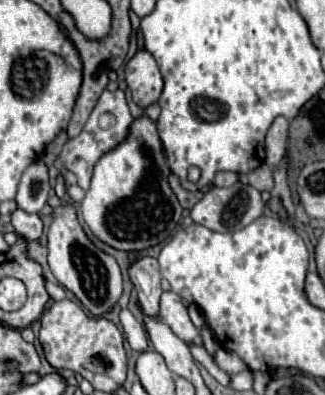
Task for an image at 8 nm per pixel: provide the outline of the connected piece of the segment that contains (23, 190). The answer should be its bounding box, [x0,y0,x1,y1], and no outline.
[16,159,50,213]

